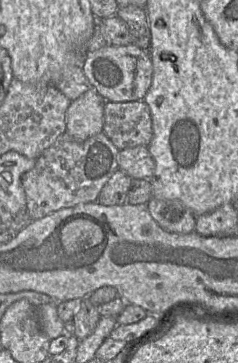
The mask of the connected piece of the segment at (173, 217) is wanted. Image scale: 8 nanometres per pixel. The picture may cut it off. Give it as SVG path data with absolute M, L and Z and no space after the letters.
M151 197L145 206L163 230L178 234L195 231L196 215L181 203Z

